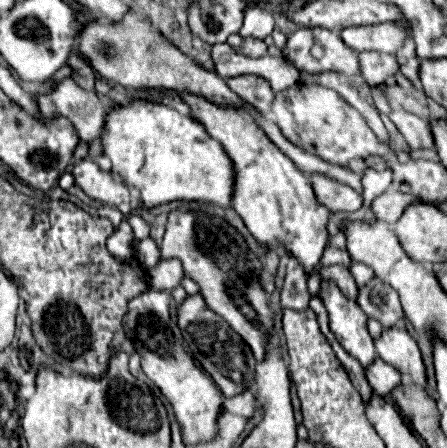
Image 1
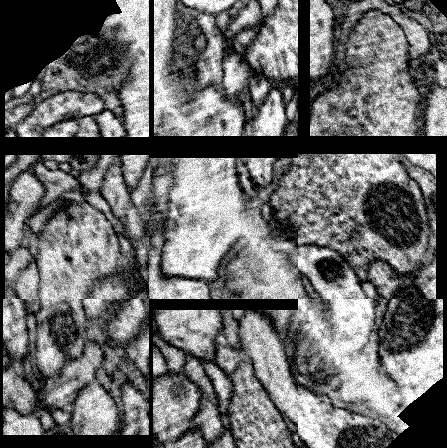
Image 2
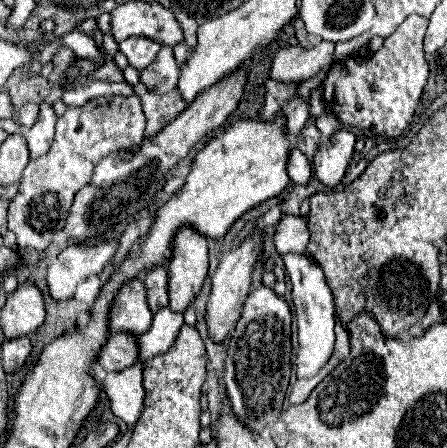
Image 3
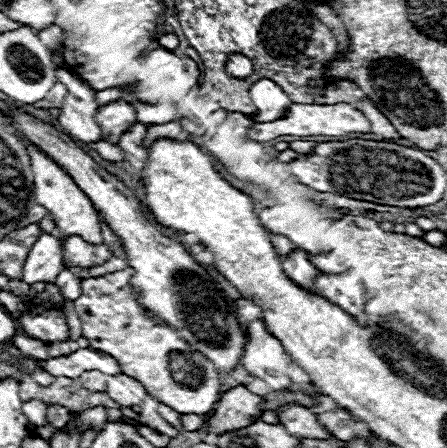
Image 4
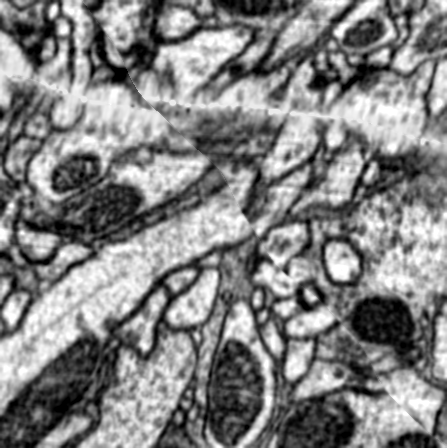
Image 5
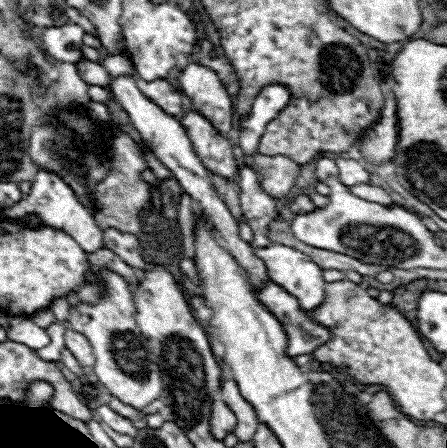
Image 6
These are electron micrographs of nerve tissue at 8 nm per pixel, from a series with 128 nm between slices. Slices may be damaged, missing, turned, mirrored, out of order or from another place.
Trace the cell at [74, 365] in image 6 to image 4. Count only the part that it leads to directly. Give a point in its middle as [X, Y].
[97, 380]

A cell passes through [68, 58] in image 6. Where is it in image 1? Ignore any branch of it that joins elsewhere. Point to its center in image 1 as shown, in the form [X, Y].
[34, 37]

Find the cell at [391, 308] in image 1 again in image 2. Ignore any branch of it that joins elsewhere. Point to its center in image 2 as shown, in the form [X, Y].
[176, 401]

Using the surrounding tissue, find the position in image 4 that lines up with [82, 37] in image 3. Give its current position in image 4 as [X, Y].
[19, 318]

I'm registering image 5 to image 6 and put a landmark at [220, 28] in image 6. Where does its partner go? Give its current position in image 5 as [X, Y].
[401, 184]

